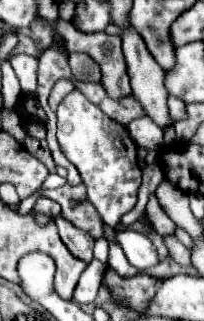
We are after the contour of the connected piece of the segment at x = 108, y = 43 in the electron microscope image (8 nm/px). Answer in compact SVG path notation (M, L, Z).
M37 16L37 20L45 22L47 26L51 26L51 30L65 36L69 52L87 52L101 66L101 74L103 74L101 82L109 96L121 98L131 92L119 36L109 36L105 32L83 34L71 22L63 20L63 18L49 22L49 20Z

